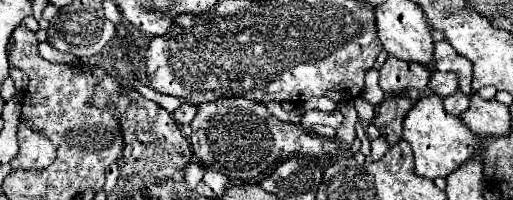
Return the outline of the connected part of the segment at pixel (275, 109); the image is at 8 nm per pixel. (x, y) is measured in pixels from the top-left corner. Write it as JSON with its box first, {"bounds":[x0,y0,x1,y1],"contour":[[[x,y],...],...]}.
{"bounds":[264,101,300,123],"contour":[[[266,101],[264,107],[266,107],[274,117],[281,121],[292,121],[292,123],[298,123],[298,121],[300,121],[300,115],[296,115],[296,113],[286,113],[278,102]]]}

